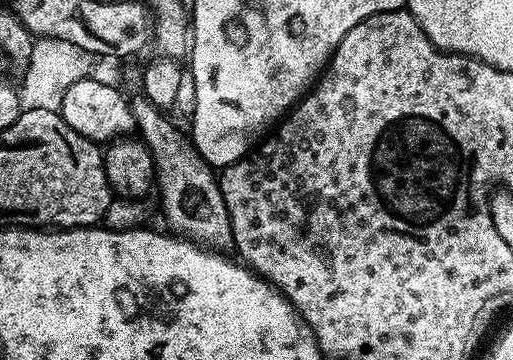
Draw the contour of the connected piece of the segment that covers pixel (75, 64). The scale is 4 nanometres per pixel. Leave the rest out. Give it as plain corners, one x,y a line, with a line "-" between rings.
35,37
31,48
30,62
24,69
24,75
26,75
24,84
20,86
21,109
57,112
61,106
62,94
70,85
80,80
91,79
106,85
118,86
122,78
122,64
124,64
123,59
116,54
104,56
85,50
82,46
67,42
62,38

